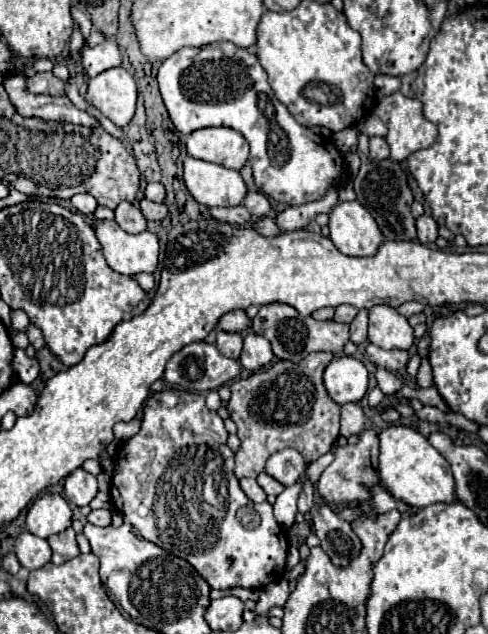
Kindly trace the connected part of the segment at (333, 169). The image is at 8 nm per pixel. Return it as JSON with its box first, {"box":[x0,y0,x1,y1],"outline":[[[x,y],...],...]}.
{"box":[157,43,345,205],"outline":[[[211,43],[197,51],[191,49],[177,51],[161,63],[157,71],[157,81],[159,81],[163,103],[179,133],[189,135],[205,127],[229,127],[239,131],[247,139],[247,143],[251,145],[249,165],[253,167],[255,185],[267,197],[285,205],[301,205],[323,197],[329,187],[341,183],[345,161],[341,153],[335,149],[333,141],[315,135],[311,129],[299,125],[293,119],[289,109],[275,97],[273,89],[269,87],[267,75],[259,65],[257,55],[251,53],[249,49],[241,49],[233,43]]]}

